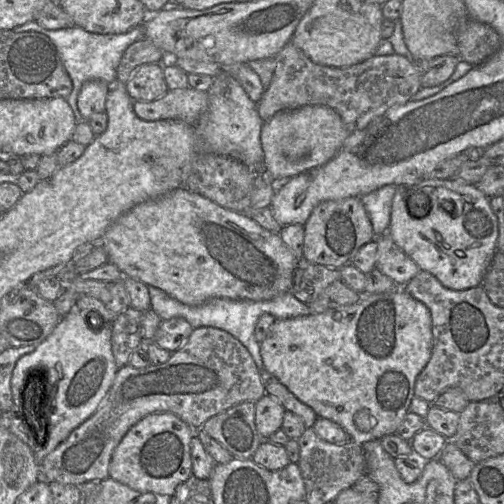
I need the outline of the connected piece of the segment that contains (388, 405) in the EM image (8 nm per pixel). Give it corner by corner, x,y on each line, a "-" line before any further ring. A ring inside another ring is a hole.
402,287
379,294
362,293
360,299
351,305
329,309
322,313
311,313
287,319
275,319
266,338
260,343
260,353
264,369
275,376
298,400
312,408
317,417
326,418
340,425
348,433
350,441
362,445
367,441
379,440
385,435
395,434
404,417
409,412
409,406
414,397
416,378
426,366
432,354
431,314
425,304
412,297
-
361,409
367,410
371,416
372,429
368,432
360,431
354,422
355,413

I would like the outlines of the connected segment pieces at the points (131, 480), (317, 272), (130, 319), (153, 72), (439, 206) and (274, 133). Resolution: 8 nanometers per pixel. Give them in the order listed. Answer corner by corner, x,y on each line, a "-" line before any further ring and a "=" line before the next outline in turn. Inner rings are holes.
170,412
153,413
133,425
113,451
109,477
141,492
156,494
161,502
192,476
190,443
195,429
=
301,261
294,270
290,292
299,301
307,304
336,280
340,280
340,268
=
129,306
117,314
112,323
111,346
118,368
128,364
132,352
143,342
142,316
143,312
=
147,63
139,66
125,84
134,101
154,101
168,91
163,67
164,63
=
459,178
422,180
430,182
430,188
423,185
423,189
407,194
402,202
400,188
406,185
397,186
392,200
388,235
420,270
435,276
444,287
464,290
482,285
493,256
498,251
498,219
491,208
490,198
475,184
-
424,191
430,193
432,209
425,217
413,217
408,212
409,200
=
305,105
278,112
269,120
264,121
261,128
262,169
267,171
278,185
299,173
327,163
338,153
350,133
340,115
334,109
327,106

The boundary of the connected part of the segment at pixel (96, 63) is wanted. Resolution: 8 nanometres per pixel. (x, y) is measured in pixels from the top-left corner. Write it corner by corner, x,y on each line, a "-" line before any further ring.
35,21
27,22
13,29
16,33
38,32
46,35
56,46
61,61
72,80
72,91
66,98
73,110
77,122
84,121
78,108
78,95
82,84
88,80
100,80
107,84
116,83
117,67
125,50
134,42
144,37
142,26
137,26
122,34
98,34
88,32
80,27
70,27
58,30
43,28

